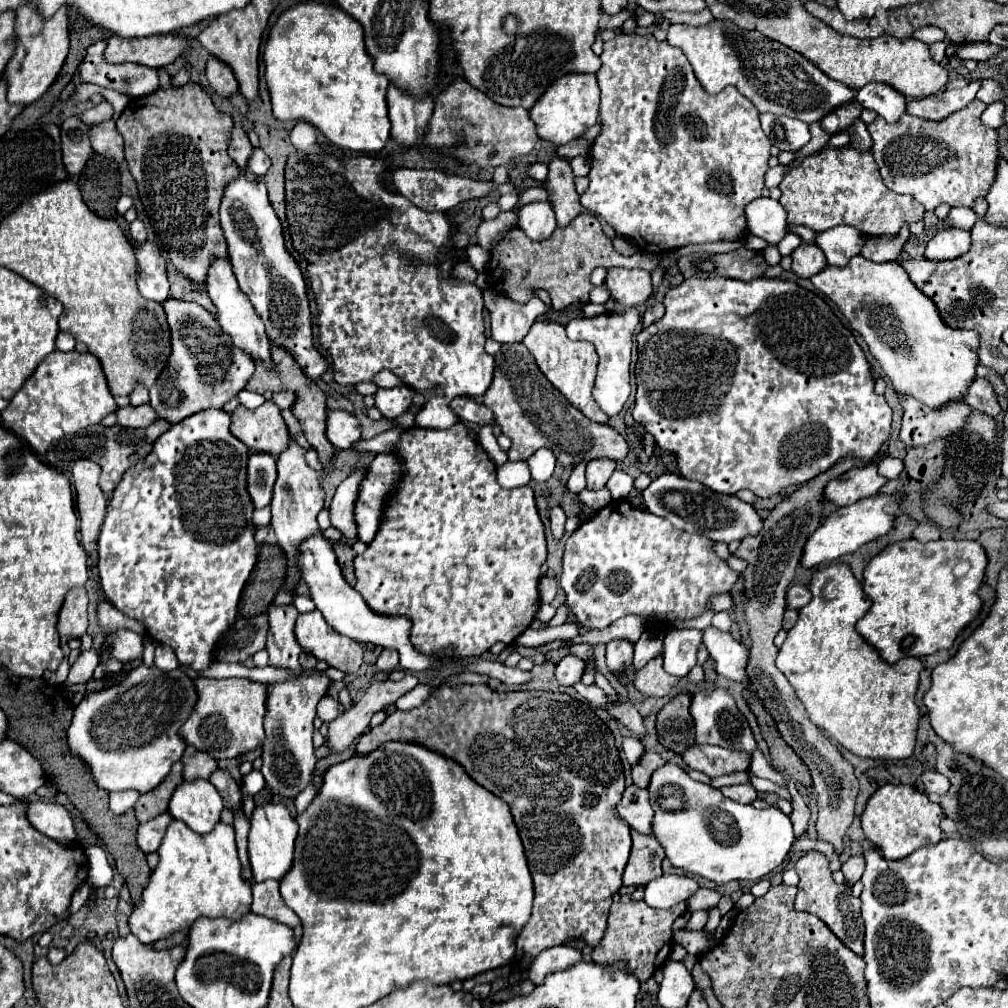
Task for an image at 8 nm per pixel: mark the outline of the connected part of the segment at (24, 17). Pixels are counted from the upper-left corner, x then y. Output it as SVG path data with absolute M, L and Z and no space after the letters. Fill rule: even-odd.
M22 6L16 10L16 48L10 58L10 62L4 68L4 78L8 84L8 102L10 104L30 104L38 100L48 86L58 76L64 58L68 54L68 10L62 6L52 18L44 20L40 18L38 10L34 6Z

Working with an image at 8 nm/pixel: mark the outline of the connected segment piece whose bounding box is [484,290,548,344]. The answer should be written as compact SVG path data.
M494 290L484 292L484 306L490 312L492 338L502 344L522 342L534 320L548 310L540 298L532 298L526 304L516 304Z

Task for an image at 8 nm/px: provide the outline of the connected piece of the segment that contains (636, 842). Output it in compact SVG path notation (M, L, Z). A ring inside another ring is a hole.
M632 830L632 852L622 876L624 886L644 886L662 876L662 858L664 850L654 836L640 836L636 830Z

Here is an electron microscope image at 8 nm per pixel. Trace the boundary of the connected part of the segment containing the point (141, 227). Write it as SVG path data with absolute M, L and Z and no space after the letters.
M136 219L129 225L130 238L134 242L141 243L146 240L147 229L140 219Z

